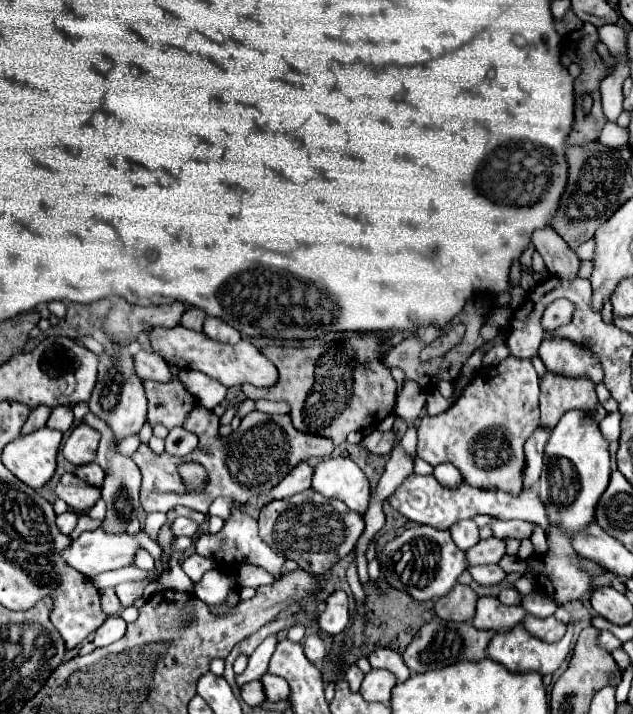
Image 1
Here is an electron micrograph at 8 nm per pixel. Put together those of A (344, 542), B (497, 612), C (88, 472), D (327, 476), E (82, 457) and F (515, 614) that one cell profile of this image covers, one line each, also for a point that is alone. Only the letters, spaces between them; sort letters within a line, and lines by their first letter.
A
B F
C
D
E

